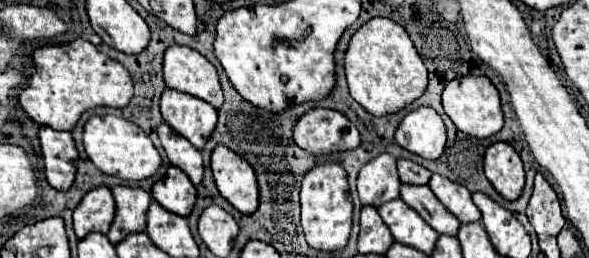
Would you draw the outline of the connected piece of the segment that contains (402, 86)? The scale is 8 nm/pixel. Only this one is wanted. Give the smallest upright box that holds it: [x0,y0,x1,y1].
[345,17,427,117]

